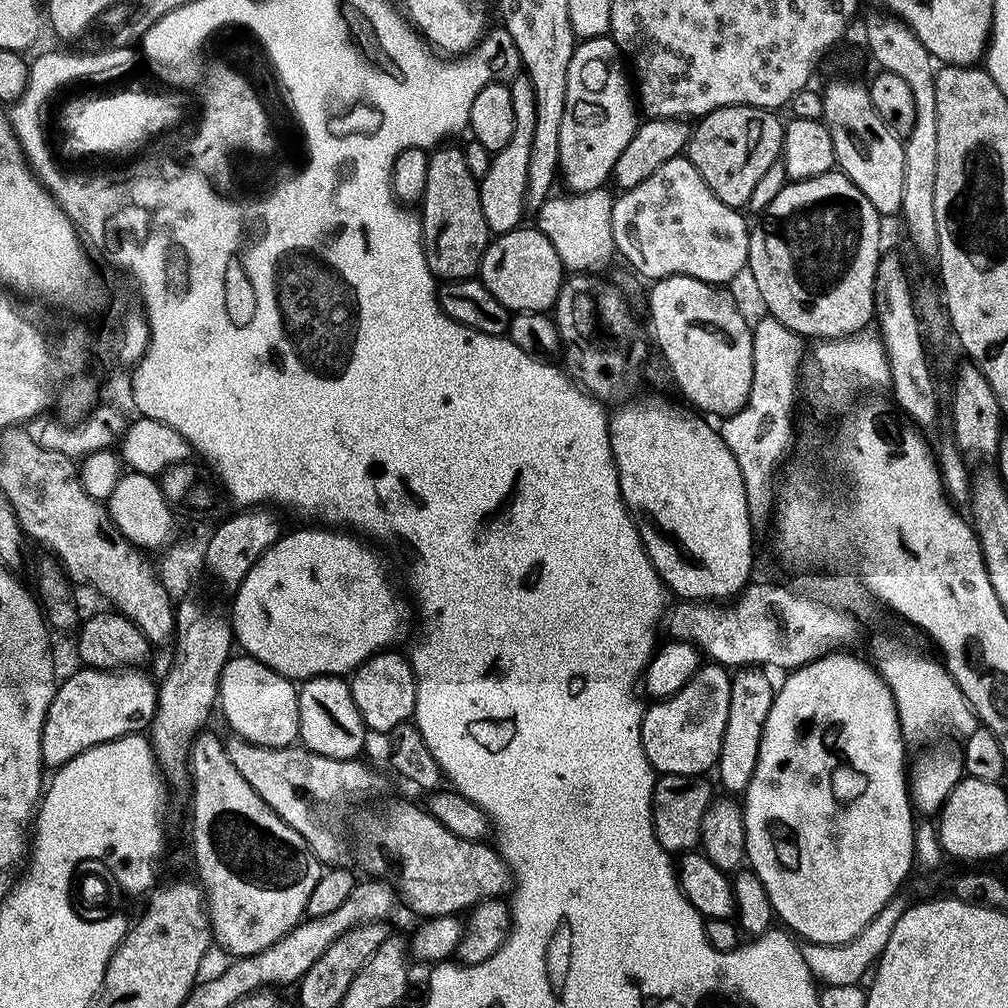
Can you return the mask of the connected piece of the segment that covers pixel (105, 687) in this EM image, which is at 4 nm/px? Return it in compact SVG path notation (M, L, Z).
M83 666L77 667L77 672L72 672L68 677L61 679L56 685L56 693L50 702L50 706L44 715L44 725L42 726L42 738L40 739L40 759L45 765L49 764L49 769L55 770L61 764L70 762L70 758L74 758L78 754L82 754L86 750L90 750L94 746L98 746L102 742L110 742L117 740L123 736L131 736L133 734L140 734L145 731L152 723L152 716L156 713L156 693L158 691L157 681L151 680L146 673L140 672L144 670L109 670L106 668L86 668Z

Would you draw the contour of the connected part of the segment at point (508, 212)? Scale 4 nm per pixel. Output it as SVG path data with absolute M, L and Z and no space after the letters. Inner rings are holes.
M521 74L511 81L509 85L511 98L514 103L514 134L511 135L510 142L501 152L495 153L490 162L490 170L486 170L484 176L479 177L480 201L482 202L482 214L488 223L488 231L492 234L509 232L511 228L521 227L523 216L526 216L525 200L527 198L527 174L530 170L530 142L534 138L534 86L526 74Z

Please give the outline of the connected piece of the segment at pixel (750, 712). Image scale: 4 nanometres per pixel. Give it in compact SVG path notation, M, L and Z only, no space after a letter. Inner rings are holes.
M749 666L732 676L730 718L726 722L726 734L722 736L722 750L715 766L715 771L720 772L720 780L728 791L725 793L743 793L754 778L754 770L758 766L758 750L762 746L762 730L770 714L774 695L774 684L768 681L767 674L759 667Z

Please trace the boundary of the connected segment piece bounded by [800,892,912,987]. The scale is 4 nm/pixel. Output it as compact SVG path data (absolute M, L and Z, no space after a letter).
M900 892L892 896L886 907L871 920L862 933L858 934L851 942L841 945L835 944L810 944L805 943L800 953L806 961L806 966L810 970L814 980L821 985L828 987L854 985L862 980L862 976L879 961L886 945L890 942L890 936L893 933L894 926L905 913L908 907L911 907L912 898L906 895L906 892Z

